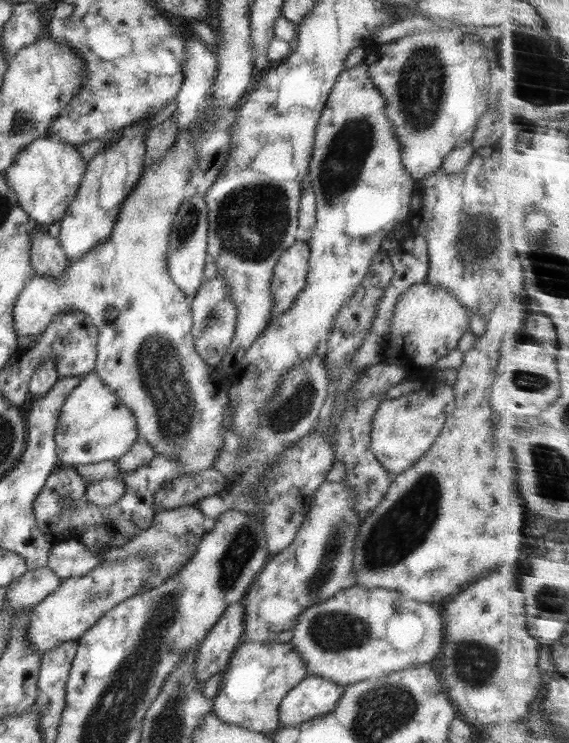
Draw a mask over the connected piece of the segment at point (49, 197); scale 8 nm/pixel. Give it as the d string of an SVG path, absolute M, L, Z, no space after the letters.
M46 136L27 144L4 173L7 185L16 193L18 204L32 220L45 228L66 214L87 168L88 162L78 153L76 145Z

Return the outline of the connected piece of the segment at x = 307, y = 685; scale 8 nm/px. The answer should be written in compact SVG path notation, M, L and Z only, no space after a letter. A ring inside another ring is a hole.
M309 675L304 677L280 701L279 721L281 726L293 727L314 716L323 716L337 707L344 685L331 680Z

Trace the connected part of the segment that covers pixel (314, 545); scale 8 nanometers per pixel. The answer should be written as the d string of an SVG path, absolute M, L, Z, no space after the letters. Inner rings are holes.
M341 479L334 482L324 481L313 494L311 506L303 523L292 541L290 546L287 546L282 552L270 556L265 567L260 571L255 580L252 581L250 590L244 596L243 603L245 605L245 627L244 642L258 642L264 644L270 642L271 638L276 633L282 631L290 631L297 623L299 616L294 618L268 618L260 614L260 604L266 598L272 596L280 596L280 598L288 598L294 600L302 610L306 610L315 604L323 603L326 599L331 599L337 592L343 591L345 588L355 585L356 579L353 569L354 558L354 539L358 534L360 523L363 520L363 514L358 514L354 511L354 504L356 504L356 494L349 488L349 484Z

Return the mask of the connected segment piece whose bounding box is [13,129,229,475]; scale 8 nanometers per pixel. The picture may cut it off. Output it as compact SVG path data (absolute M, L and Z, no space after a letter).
M180 129L177 132L174 144L171 149L164 155L164 160L156 162L154 166L145 168L140 175L138 182L135 182L135 187L132 192L123 200L123 205L119 210L119 215L116 219L116 224L112 229L110 238L103 243L97 244L92 250L80 256L79 259L68 258L67 265L64 272L59 279L46 277L44 275L34 273L31 279L28 279L24 288L20 291L18 298L14 305L13 319L15 326L15 333L17 336L18 353L28 350L30 346L23 346L27 344L31 338L39 338L47 328L48 325L61 313L72 312L77 310L83 312L86 316L92 319L92 324L95 324L98 330L98 338L96 343L97 357L96 366L94 366L94 373L102 380L103 385L116 394L116 397L132 411L132 414L137 420L137 430L141 440L150 445L156 453L163 454L168 458L175 458L181 462L181 474L196 474L202 470L206 470L213 466L215 458L220 454L221 448L224 446L224 432L222 432L223 416L228 405L229 397L227 392L228 383L219 379L215 368L207 366L202 357L196 352L194 337L191 331L193 325L193 318L189 307L189 299L185 294L174 284L174 281L168 274L167 265L167 250L169 249L169 234L172 221L176 218L178 209L181 207L184 199L190 193L189 180L194 167L196 167L195 153L195 134L192 131L185 131Z

